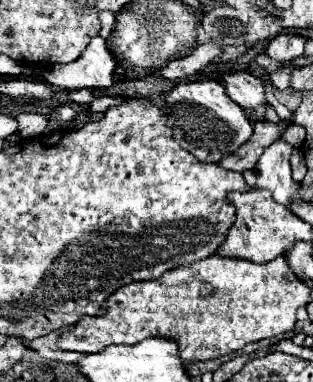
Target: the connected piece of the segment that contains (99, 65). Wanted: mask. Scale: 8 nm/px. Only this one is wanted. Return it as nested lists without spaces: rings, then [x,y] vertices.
[[[96,34],[88,48],[72,64],[54,64],[42,74],[46,82],[58,88],[80,90],[80,88],[110,88],[116,60],[110,54],[106,40]]]

